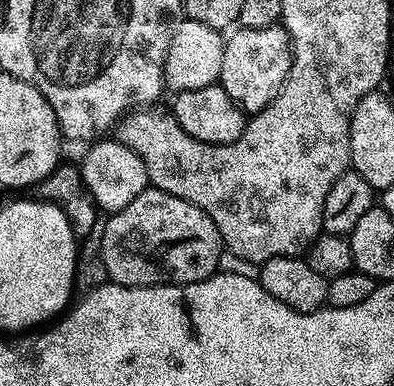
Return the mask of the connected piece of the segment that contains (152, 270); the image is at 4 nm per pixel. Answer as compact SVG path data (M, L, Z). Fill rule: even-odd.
M155 188L143 190L141 194L134 196L134 200L130 200L130 204L126 204L126 208L109 213L104 222L102 260L106 260L106 272L109 279L118 286L185 286L191 282L200 282L203 278L211 278L213 274L217 273L219 266L216 265L220 262L220 254L222 255L222 243L214 220L210 216L206 216L206 212L202 212L202 208L198 208L178 196L170 196L170 192L162 192Z

